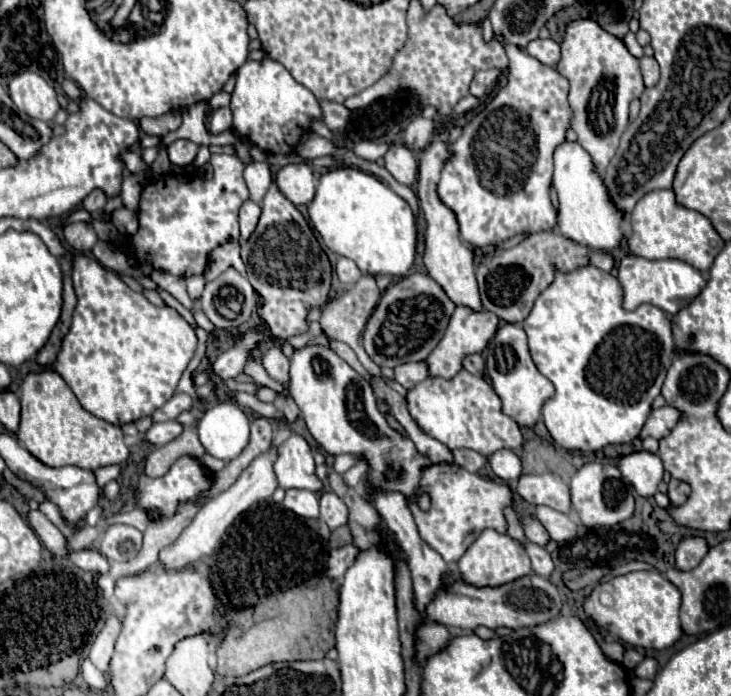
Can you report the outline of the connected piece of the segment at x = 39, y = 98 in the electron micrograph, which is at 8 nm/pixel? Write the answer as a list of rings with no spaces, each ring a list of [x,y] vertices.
[[[25,70],[13,76],[8,84],[8,90],[15,106],[31,118],[51,122],[59,110],[53,86],[33,70]]]

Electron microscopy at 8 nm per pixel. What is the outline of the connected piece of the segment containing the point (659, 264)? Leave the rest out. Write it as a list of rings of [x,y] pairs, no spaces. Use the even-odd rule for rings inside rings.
[[[625,256],[619,262],[619,282],[623,286],[623,308],[635,310],[641,304],[651,304],[663,312],[677,314],[677,310],[689,306],[697,294],[705,288],[705,274],[681,260],[647,260],[641,256]]]

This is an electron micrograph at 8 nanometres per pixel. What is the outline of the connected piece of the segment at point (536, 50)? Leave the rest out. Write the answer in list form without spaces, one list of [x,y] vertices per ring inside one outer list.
[[[551,38],[549,40],[533,40],[529,46],[527,46],[527,54],[531,54],[533,58],[537,58],[539,62],[547,64],[547,66],[557,66],[559,62],[559,44],[553,42]]]

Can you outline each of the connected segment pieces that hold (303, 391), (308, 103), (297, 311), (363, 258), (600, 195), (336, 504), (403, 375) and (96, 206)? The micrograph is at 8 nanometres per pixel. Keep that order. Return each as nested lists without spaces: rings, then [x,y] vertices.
[[[319,344],[297,348],[291,356],[291,380],[287,390],[297,402],[309,432],[325,452],[333,456],[359,454],[369,460],[367,476],[375,488],[397,490],[407,498],[413,496],[421,470],[431,462],[415,450],[407,436],[401,436],[387,424],[385,416],[377,410],[377,398],[369,382],[331,348]]]
[[[271,58],[261,62],[247,60],[237,70],[237,82],[229,108],[233,112],[233,130],[263,148],[267,154],[291,154],[301,134],[309,130],[311,120],[321,118],[317,98],[303,84],[299,84],[283,64]]]
[[[275,182],[269,186],[261,208],[263,212],[255,232],[241,244],[241,258],[251,286],[265,298],[265,304],[257,308],[261,320],[273,336],[287,340],[307,330],[305,316],[311,306],[323,306],[327,302],[331,264],[303,214],[281,194]]]
[[[355,166],[337,168],[321,176],[317,194],[309,204],[309,218],[325,246],[351,258],[363,274],[403,278],[417,254],[417,218],[411,206],[375,176]]]
[[[565,142],[555,150],[553,186],[559,198],[557,228],[561,236],[581,246],[587,246],[589,250],[609,252],[613,248],[619,248],[619,244],[625,238],[625,214],[609,198],[609,190],[603,182],[603,176],[593,166],[591,156],[577,142]]]
[[[323,492],[319,506],[321,506],[321,520],[325,520],[325,524],[331,530],[347,524],[349,510],[345,510],[345,502],[341,502],[341,498],[337,498],[333,492]]]
[[[413,362],[413,364],[403,364],[395,368],[395,380],[405,388],[411,390],[415,384],[427,378],[427,364],[425,362]]]
[[[93,190],[93,192],[85,198],[85,202],[81,204],[81,208],[87,210],[87,212],[103,210],[103,208],[105,208],[105,194],[103,194],[101,190]]]

